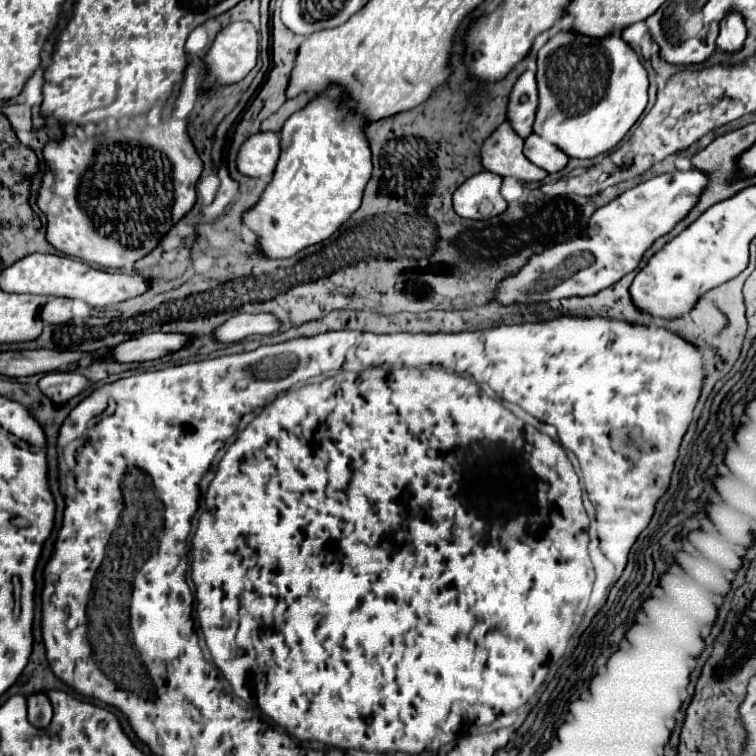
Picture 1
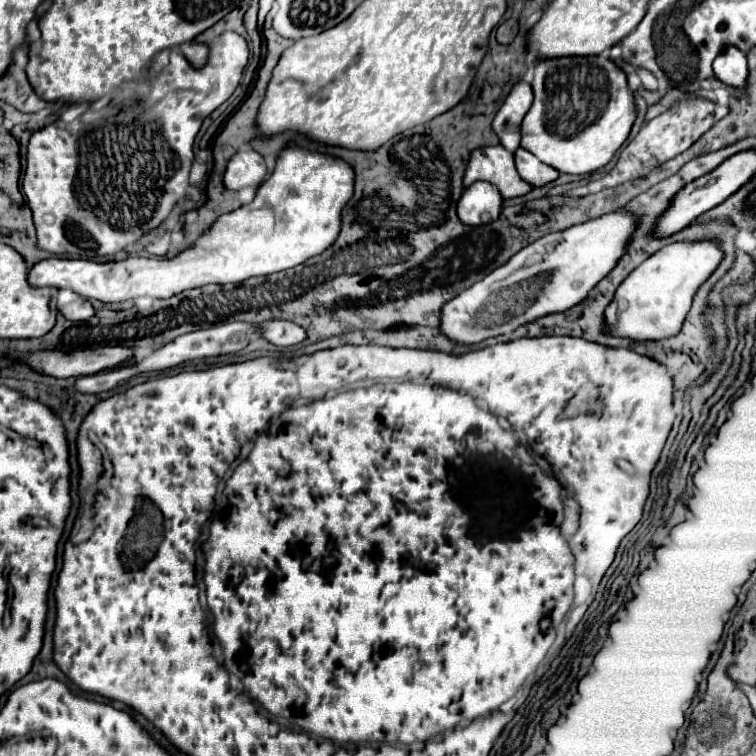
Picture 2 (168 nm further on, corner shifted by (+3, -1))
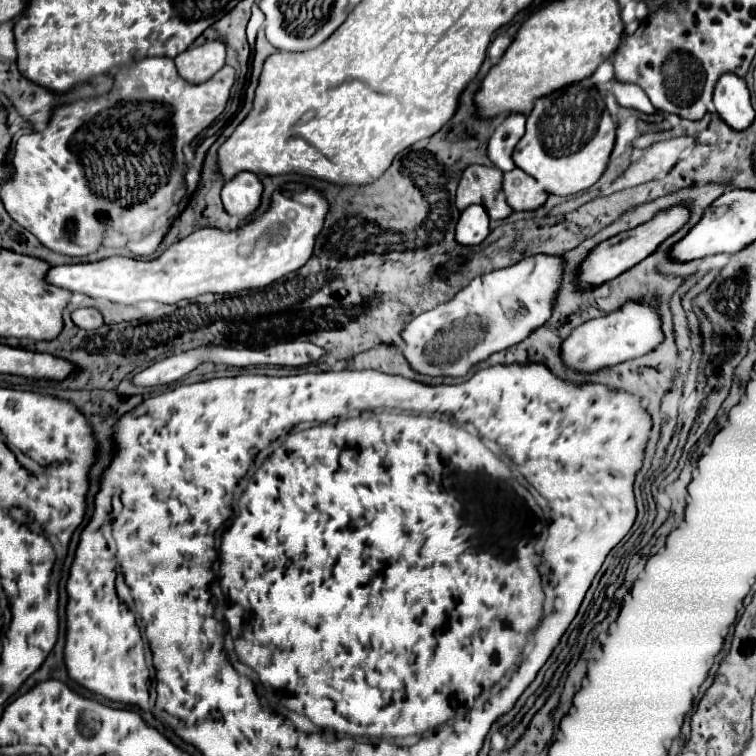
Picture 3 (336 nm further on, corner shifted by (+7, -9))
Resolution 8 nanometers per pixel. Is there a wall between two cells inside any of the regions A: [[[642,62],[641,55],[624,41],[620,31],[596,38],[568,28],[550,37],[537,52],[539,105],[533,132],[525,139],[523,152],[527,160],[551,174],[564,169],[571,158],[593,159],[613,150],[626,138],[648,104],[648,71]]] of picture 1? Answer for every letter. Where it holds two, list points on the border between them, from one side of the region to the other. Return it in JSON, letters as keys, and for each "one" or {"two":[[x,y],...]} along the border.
{"A":{"two":[[532,132],[536,132],[543,139],[559,147],[570,158]]}}

